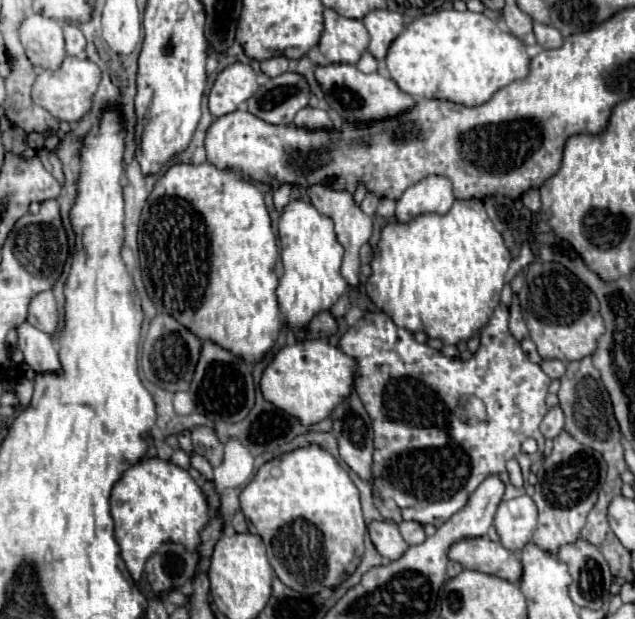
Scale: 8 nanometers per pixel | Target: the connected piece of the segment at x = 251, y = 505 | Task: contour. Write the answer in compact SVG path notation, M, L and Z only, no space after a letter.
M308 445L284 453L282 457L264 463L254 479L240 493L240 509L248 519L250 533L262 537L272 569L278 579L302 593L316 595L322 589L338 587L348 575L352 575L364 555L366 523L360 509L360 495L350 475L338 465L338 461L318 445Z

